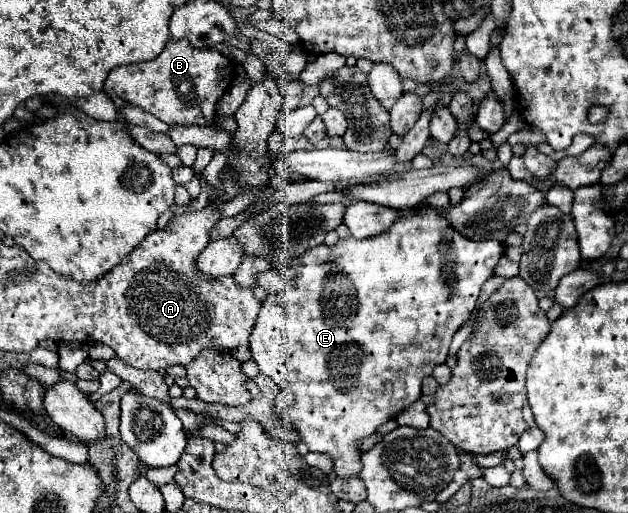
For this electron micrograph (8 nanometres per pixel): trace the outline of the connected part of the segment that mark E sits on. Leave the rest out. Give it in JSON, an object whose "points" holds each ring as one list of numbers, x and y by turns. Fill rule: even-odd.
{"points":[[419,205,419,209,413,207,413,209,399,211,399,217,395,219,395,223,381,235,375,235,369,239,345,237,345,239,339,239,331,247,327,247,327,245,311,247,303,255,291,259,287,265,281,265,277,269,277,273,285,279,285,289,279,293,267,295,267,299,261,305,261,311,255,321,255,329,249,339,249,349,251,349,255,363,259,365,259,371,263,375,271,377,281,389,283,397,277,397,275,413,285,421,287,427,293,427,301,433,301,439,307,443,309,451,329,453,335,461,335,471,339,477,351,477,351,475,359,473,361,451,357,451,357,447,355,447,355,443,359,439,375,433,375,429,379,425,387,423,389,419,393,419,397,413,401,413,403,409,407,409,411,403,415,403,419,399,423,377,431,375,435,365,445,363,445,359,449,355,447,349,449,349,449,343,451,343,455,331,467,321,469,313,475,309,483,283,495,273,495,267,497,267,499,259,503,257,501,241,493,241,493,239,491,241,473,241,473,239,457,233,457,229,453,229,453,225,449,223,447,215,449,215,449,207]]}

